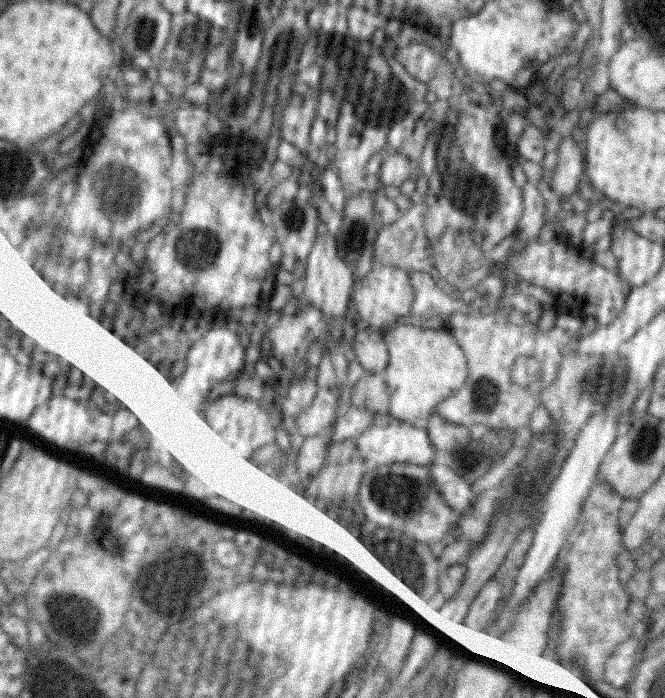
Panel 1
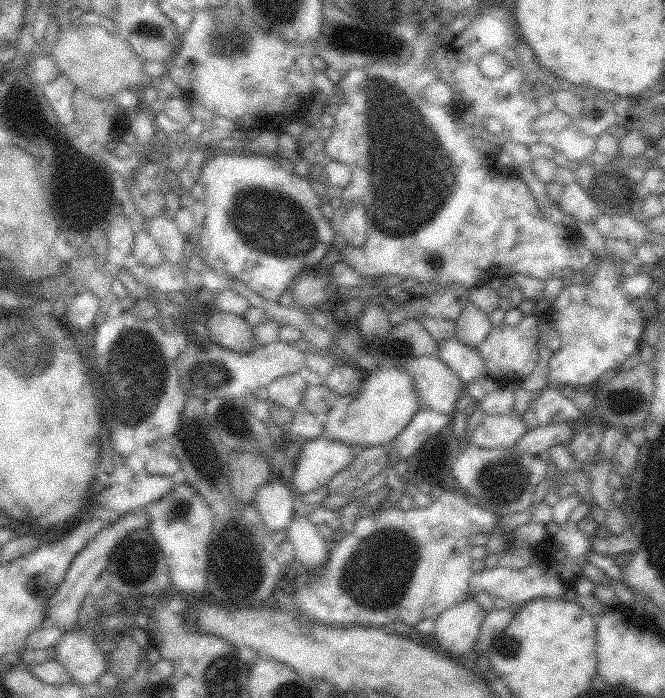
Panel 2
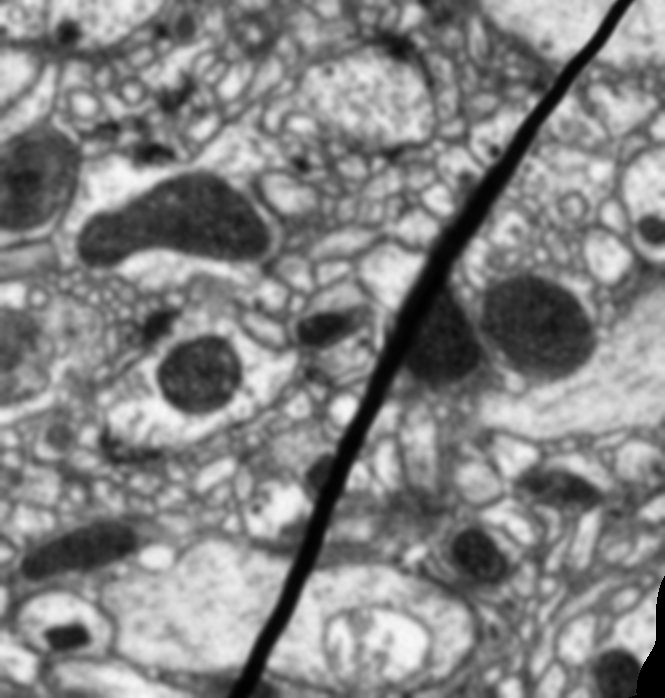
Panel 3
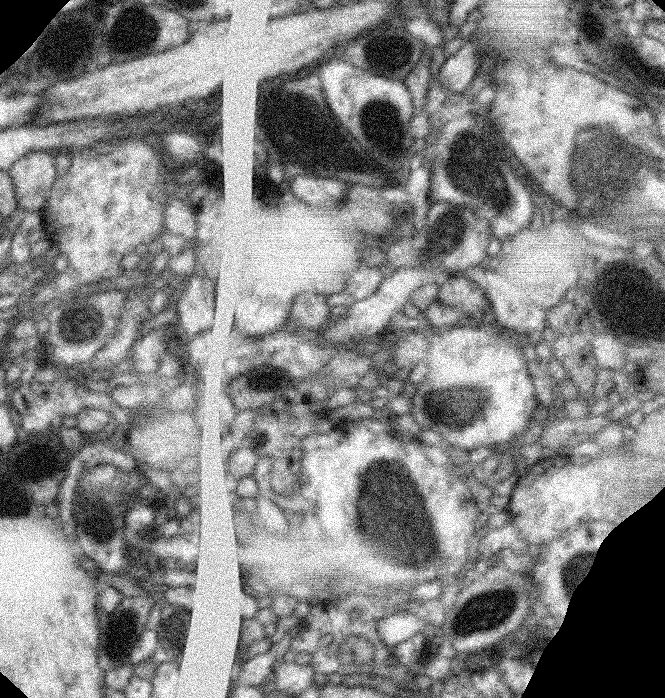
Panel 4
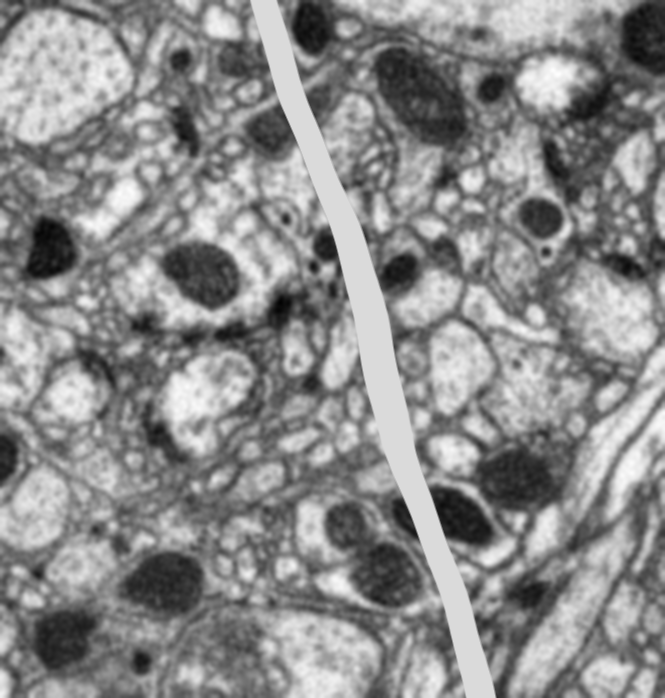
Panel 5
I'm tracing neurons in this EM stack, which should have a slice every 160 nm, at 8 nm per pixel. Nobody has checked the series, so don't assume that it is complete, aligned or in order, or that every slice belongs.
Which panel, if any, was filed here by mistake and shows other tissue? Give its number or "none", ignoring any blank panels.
none

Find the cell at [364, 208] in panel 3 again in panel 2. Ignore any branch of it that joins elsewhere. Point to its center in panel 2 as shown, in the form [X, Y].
[510, 354]

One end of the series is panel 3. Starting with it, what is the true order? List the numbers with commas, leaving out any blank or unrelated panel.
3, 2, 4, 5, 1

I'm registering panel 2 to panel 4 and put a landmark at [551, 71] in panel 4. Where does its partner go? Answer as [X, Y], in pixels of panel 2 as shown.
[9, 438]

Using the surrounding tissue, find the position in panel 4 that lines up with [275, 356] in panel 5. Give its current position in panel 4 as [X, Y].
[390, 388]

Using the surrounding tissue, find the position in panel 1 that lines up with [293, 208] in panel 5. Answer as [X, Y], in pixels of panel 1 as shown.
[268, 179]

